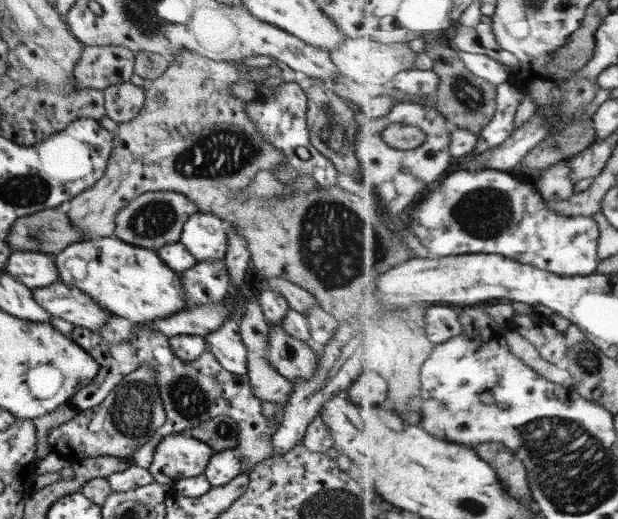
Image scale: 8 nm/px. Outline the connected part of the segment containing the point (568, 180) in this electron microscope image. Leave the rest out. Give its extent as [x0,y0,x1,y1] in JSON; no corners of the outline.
[537,159,575,201]

